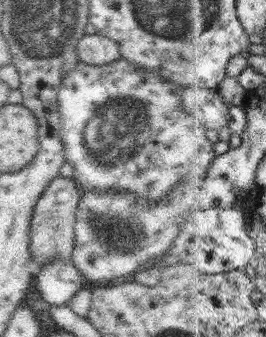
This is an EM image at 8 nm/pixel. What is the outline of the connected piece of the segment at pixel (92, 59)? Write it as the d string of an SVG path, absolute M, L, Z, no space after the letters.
M99 33L85 34L77 43L76 53L77 60L87 64L107 65L119 58L119 43Z

